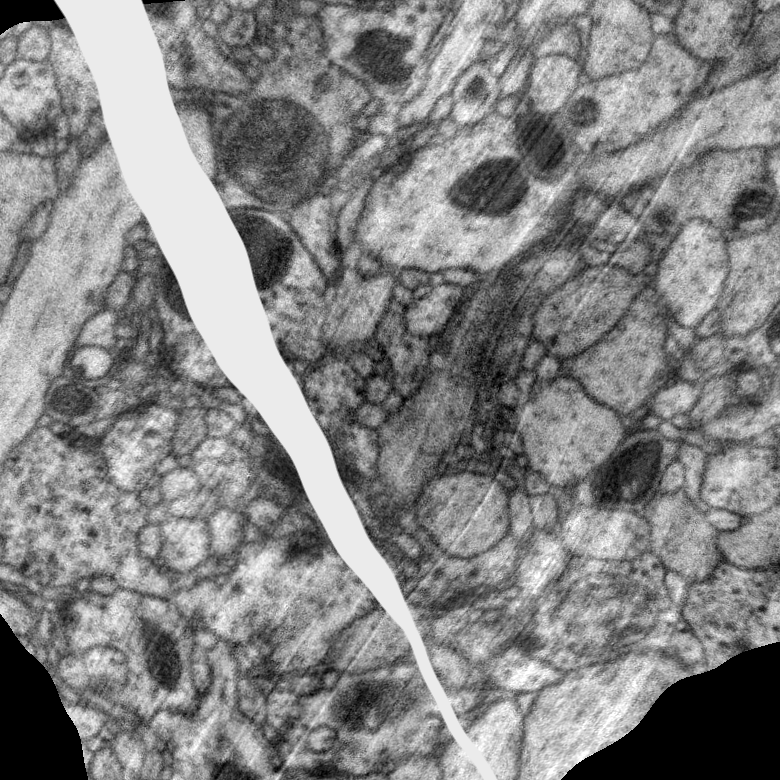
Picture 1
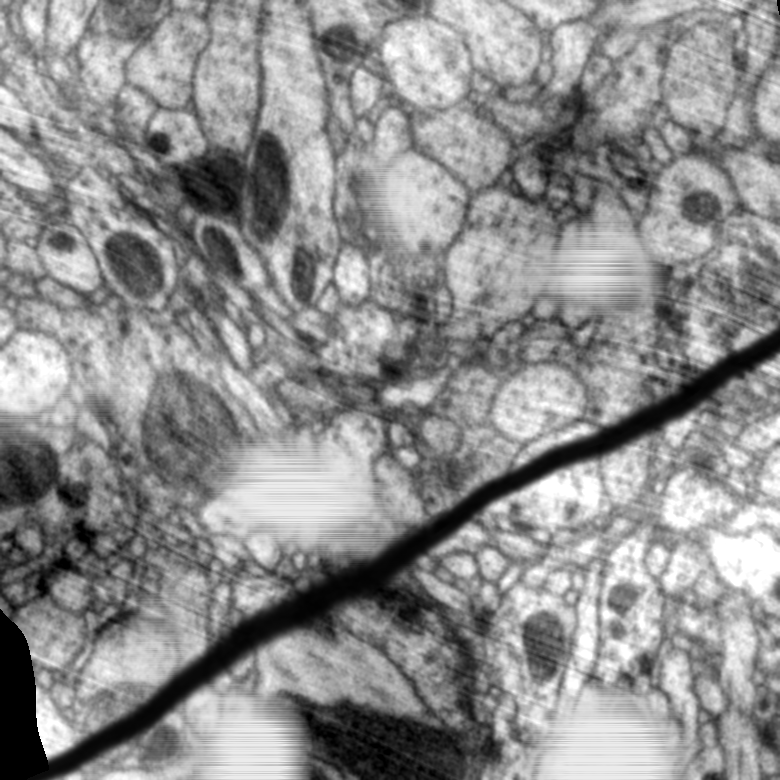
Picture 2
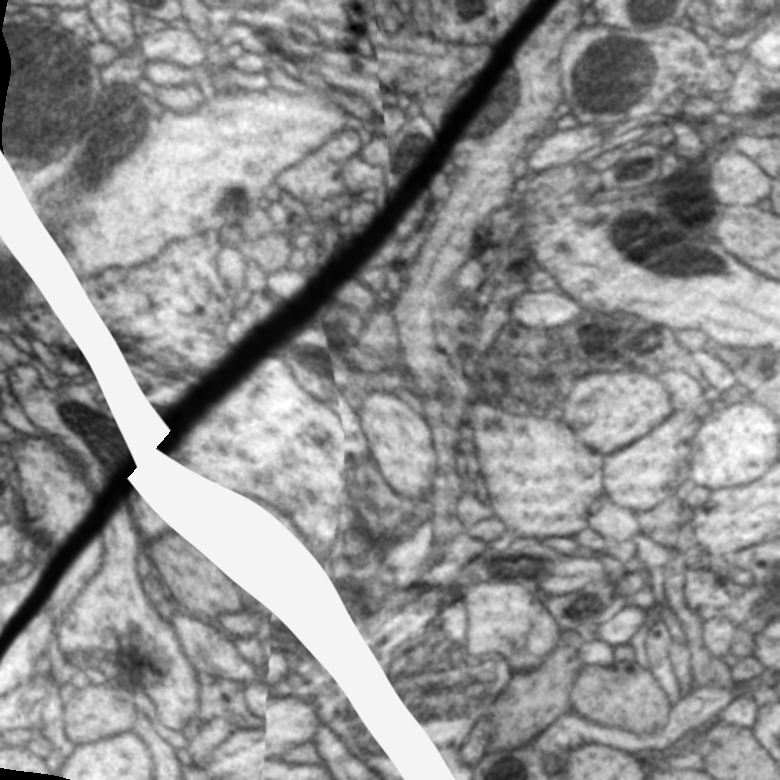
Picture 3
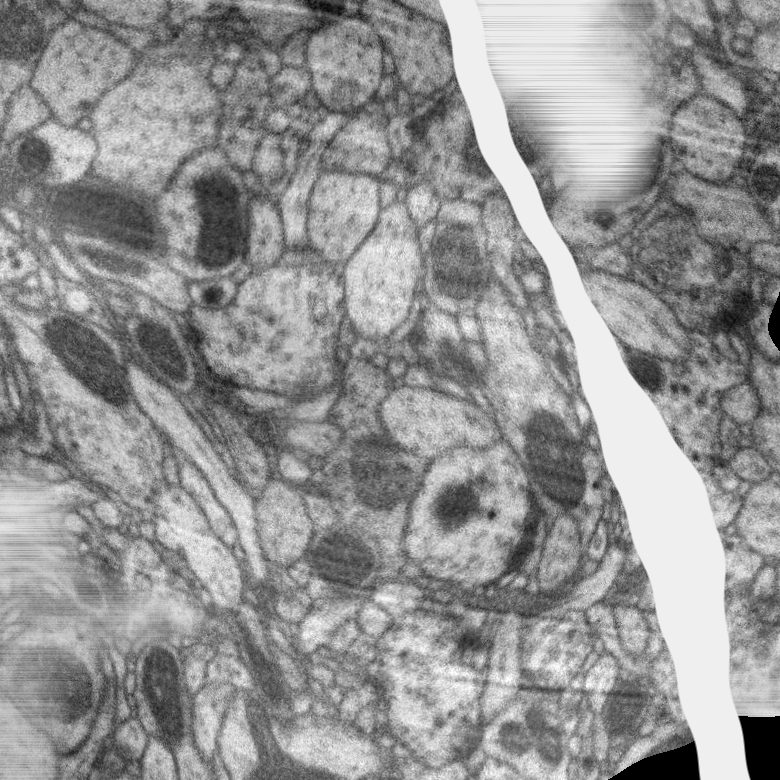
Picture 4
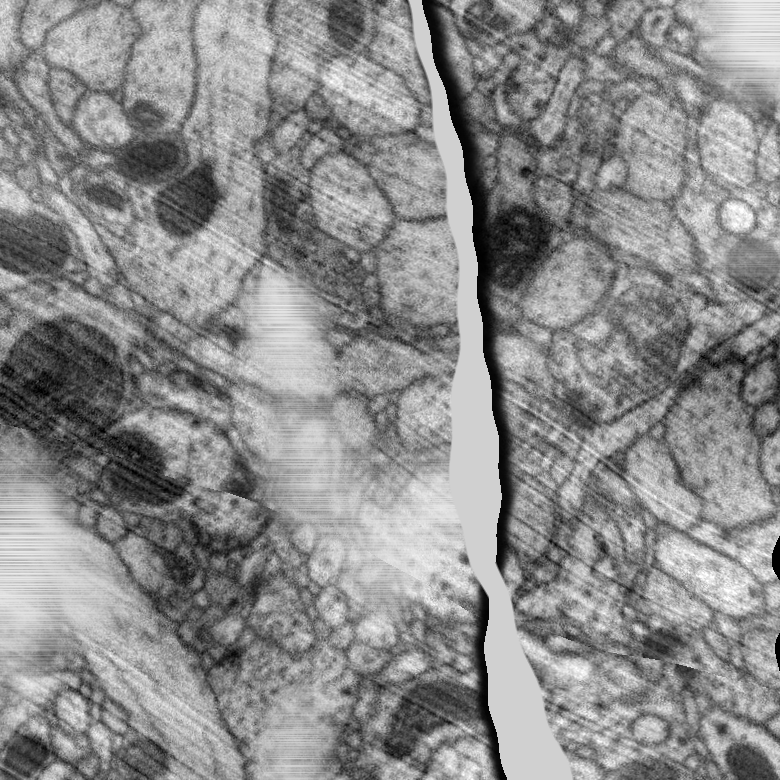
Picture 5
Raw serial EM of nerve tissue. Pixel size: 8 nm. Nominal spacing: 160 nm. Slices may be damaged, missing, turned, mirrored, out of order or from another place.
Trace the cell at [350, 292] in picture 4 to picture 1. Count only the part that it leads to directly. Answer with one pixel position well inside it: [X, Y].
[565, 437]

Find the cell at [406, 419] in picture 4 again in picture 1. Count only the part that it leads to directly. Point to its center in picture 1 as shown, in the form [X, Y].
[469, 513]

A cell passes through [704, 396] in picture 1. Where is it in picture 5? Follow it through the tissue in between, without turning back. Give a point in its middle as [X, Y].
[512, 240]

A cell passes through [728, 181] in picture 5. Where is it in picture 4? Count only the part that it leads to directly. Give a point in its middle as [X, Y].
[707, 140]

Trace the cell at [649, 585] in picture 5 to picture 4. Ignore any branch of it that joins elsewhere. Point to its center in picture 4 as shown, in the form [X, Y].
[772, 523]

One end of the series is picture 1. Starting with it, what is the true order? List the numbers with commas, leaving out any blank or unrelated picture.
1, 5, 3, 2, 4

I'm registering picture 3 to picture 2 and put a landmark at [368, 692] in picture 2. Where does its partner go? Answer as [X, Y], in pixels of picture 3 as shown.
[117, 234]

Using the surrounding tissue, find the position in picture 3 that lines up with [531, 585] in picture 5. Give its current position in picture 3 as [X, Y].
[143, 548]

